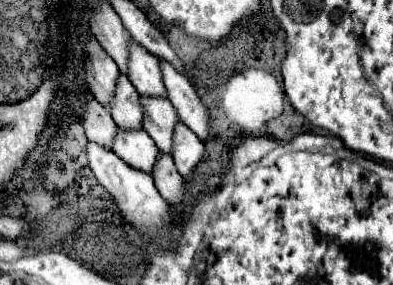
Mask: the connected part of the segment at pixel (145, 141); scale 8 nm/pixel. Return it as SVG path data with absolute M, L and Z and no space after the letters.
M118 129L112 141L112 151L132 167L138 167L146 173L152 171L158 155L158 147L154 147L154 141L144 129Z

